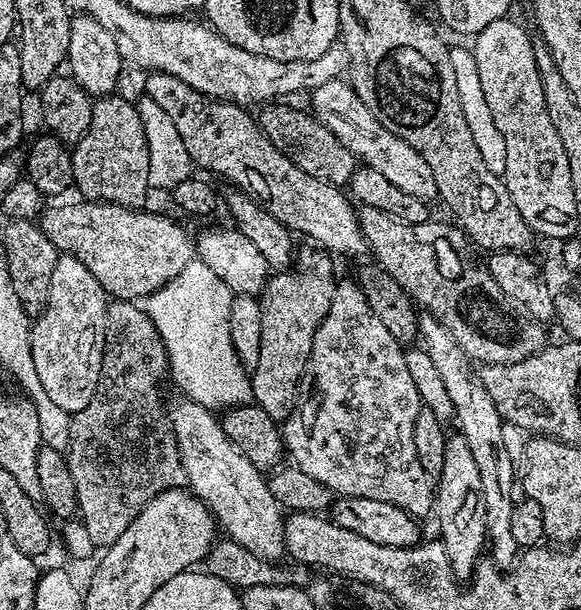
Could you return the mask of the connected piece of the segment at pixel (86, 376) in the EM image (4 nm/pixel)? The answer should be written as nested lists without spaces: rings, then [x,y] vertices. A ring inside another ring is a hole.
[[[59,255],[56,270],[52,270],[50,297],[30,330],[30,349],[36,374],[40,378],[40,389],[69,414],[84,410],[84,406],[92,402],[92,394],[98,385],[102,351],[106,341],[107,303],[106,291],[100,286],[100,282],[96,282],[96,278],[92,278],[92,270],[88,270],[88,266],[84,266],[84,262],[80,262],[75,256]]]

